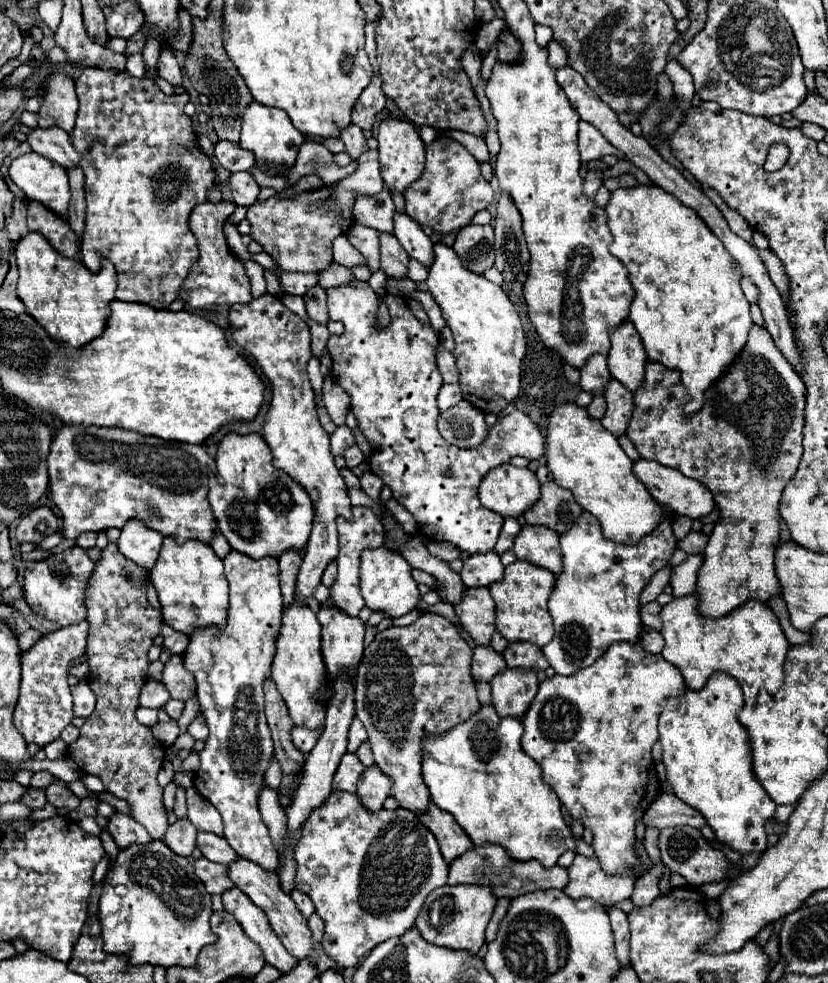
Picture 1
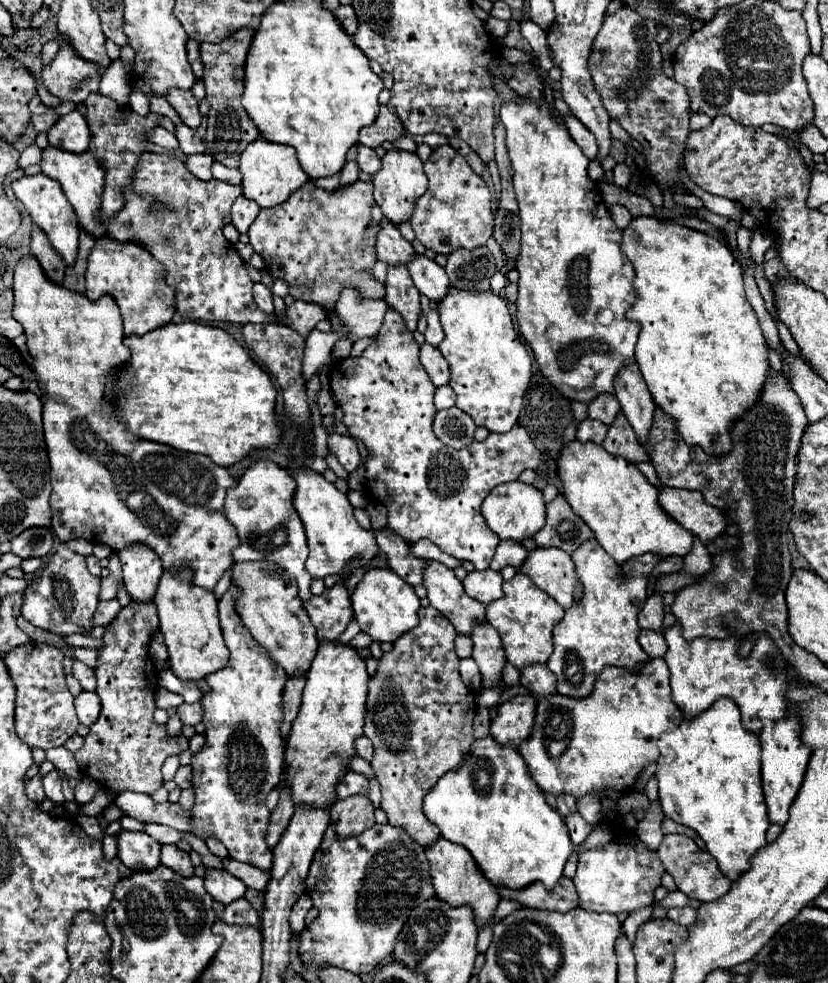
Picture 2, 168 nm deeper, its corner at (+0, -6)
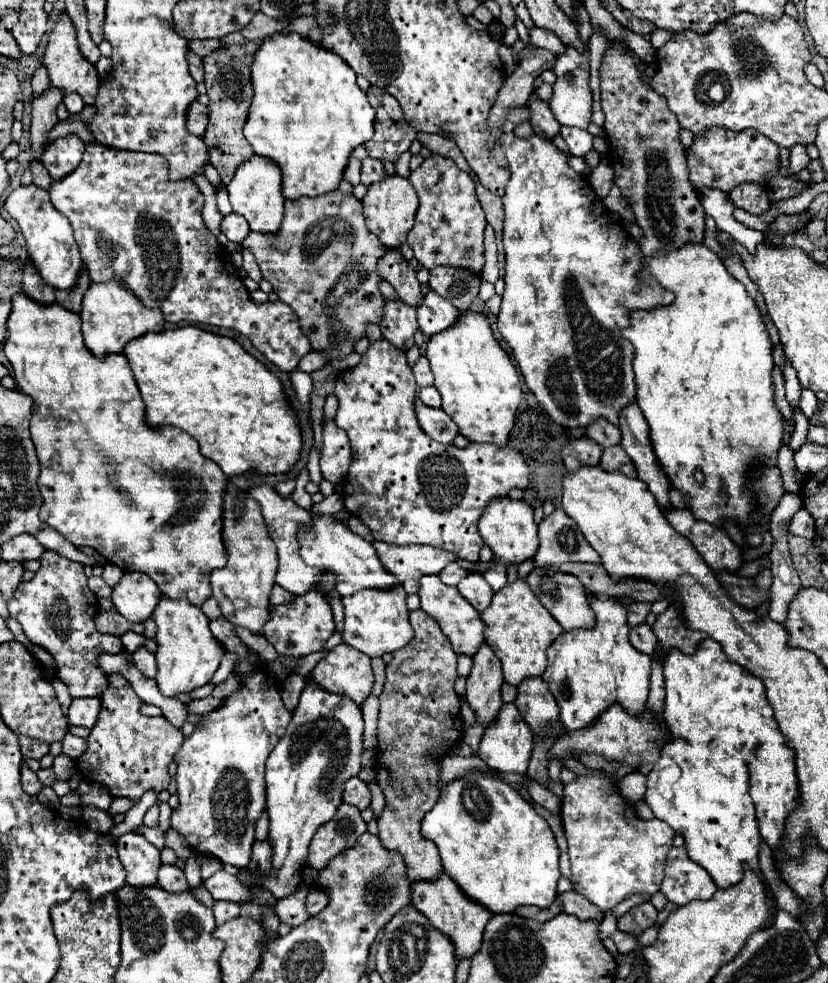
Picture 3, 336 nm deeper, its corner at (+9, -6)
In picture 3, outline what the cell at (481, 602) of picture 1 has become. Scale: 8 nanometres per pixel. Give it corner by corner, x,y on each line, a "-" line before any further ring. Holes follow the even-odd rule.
482,645
474,655
474,667
466,683
466,701
476,715
476,723
488,727
502,707
502,667
488,645

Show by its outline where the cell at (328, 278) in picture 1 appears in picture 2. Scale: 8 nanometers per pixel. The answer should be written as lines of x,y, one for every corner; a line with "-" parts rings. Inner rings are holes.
355,289
341,291
335,311
343,321
349,321
349,333
355,339
375,335
383,323
387,303
383,299
365,299

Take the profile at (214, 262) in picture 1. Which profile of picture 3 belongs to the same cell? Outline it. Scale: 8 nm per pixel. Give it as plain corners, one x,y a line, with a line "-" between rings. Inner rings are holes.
90,143
86,145
84,159
78,169
52,183
50,199
52,205
68,217
74,229
90,281
124,281
124,285
142,303
146,303
146,307
160,309
168,323
188,321
236,329
282,371
294,371
302,355
310,351
310,343
306,335
302,335
292,307
282,301
256,303
250,299
238,269
230,261
230,253
202,221
200,213
204,195
194,181
168,181
168,165
160,155
116,151
100,143

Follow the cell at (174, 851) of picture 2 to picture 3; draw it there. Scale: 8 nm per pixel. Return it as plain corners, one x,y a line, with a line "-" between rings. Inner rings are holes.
162,865
160,867
160,871
158,871
158,887
162,887
168,893
180,893
180,891
190,889
182,869
178,869
176,865

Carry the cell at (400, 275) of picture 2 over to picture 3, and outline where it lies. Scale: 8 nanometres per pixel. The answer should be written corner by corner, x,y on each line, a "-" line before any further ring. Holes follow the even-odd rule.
386,301
380,329
384,339
394,343
396,349
408,351
414,345
414,333
418,331
416,311
402,301

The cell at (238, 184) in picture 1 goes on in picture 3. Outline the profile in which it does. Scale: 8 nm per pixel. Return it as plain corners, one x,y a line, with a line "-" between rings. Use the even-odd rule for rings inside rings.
230,213
222,219
222,225
220,225
222,233
234,241
234,243
242,243
246,239
246,235
250,233
248,229
248,221
242,217
242,215
236,215
236,213

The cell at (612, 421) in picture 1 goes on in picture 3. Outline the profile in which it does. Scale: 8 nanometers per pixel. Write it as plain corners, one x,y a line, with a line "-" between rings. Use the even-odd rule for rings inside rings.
622,445
604,449
602,459
600,459
600,467
602,467
604,471
620,471
620,473
624,473
624,475
628,475
628,477
636,477
634,463
632,463
632,459
626,455
626,451
622,449

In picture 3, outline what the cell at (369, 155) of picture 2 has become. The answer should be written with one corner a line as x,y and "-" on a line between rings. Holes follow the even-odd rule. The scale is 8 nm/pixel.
366,157
362,161
362,185
372,185
372,183
380,183
380,179
386,177
386,171
384,171
384,165
378,161
378,159
370,159

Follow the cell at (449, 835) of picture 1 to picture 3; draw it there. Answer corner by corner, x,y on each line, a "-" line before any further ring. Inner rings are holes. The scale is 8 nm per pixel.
446,873
434,883
424,883
424,881
414,883
412,885
412,907
416,907
432,923
432,927
452,937
456,959
470,959
476,955
476,951
480,951
482,933
484,933
486,923
492,919
492,913
484,911
484,907
478,907
478,903
468,901
464,893
456,887
456,883
448,879

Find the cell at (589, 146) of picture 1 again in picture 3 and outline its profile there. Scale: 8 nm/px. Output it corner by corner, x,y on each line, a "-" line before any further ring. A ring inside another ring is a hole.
562,127
560,129
562,139
566,141
568,149
572,155
576,157
584,157
590,149
592,149
592,135
586,129
578,129
578,127

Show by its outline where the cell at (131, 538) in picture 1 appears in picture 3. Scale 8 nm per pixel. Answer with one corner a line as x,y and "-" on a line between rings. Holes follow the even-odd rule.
124,573
120,583
114,587
112,603
122,617
130,623
144,623
152,617
154,607
160,601
160,589
144,573

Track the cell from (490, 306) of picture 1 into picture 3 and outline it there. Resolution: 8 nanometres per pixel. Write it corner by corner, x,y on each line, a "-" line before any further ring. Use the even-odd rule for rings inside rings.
462,313
460,321
454,327
450,327
448,331
442,331
438,335
432,335
432,339
426,345
426,357
428,357
432,373
436,377
434,387
442,395
442,409
454,419
460,435
464,435
468,441
474,441
474,443
494,443
498,447
506,445
508,435
514,425
516,409
522,401
522,387
520,387
520,377
518,377
514,363
510,361
506,351
494,339
488,315

